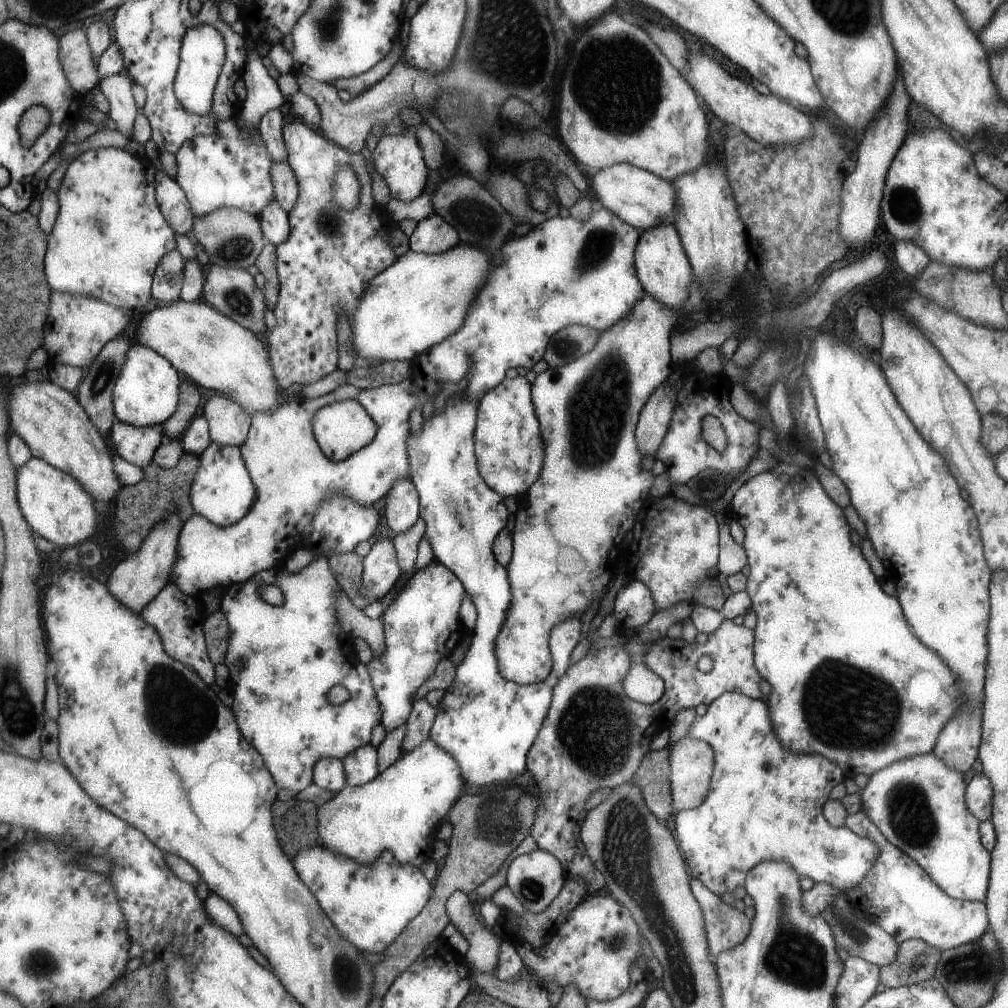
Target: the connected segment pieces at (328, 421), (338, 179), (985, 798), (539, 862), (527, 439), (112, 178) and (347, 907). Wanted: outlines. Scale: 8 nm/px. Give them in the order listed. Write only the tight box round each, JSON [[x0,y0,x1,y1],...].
[[312,400,377,462],[332,166,360,210],[966,772,993,822],[506,847,565,914],[474,376,544,500],[47,147,176,310],[292,844,432,953]]

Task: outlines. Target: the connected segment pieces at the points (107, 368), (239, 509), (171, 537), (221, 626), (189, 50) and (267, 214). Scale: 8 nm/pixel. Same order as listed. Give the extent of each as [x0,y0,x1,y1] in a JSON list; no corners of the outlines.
[[78,334,133,444],[190,442,256,528],[110,512,185,616],[204,609,229,664],[174,24,226,115],[260,197,290,244]]

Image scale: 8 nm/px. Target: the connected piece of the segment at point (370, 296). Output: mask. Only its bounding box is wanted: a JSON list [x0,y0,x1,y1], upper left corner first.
[351,242,492,365]

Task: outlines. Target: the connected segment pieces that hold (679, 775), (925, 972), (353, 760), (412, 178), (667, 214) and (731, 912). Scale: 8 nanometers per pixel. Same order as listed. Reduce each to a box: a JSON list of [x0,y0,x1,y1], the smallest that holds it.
[[670,738,714,810],[881,940,941,989],[342,745,378,787],[370,126,428,202],[589,162,678,232],[692,879,752,956]]

